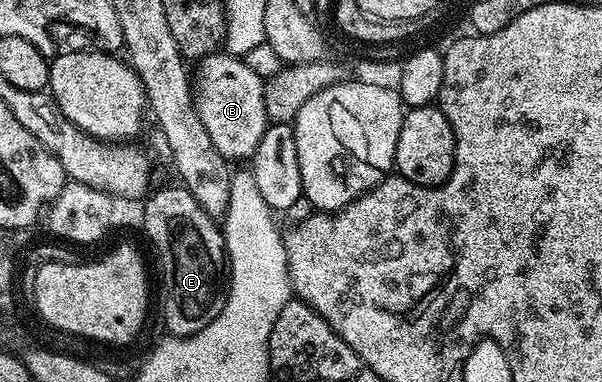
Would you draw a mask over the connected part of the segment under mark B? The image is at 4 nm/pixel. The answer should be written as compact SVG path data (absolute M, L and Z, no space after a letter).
M226 52L211 54L202 59L200 66L199 84L197 80L194 91L195 106L214 147L228 160L251 159L269 125L264 78L257 76L242 57Z

